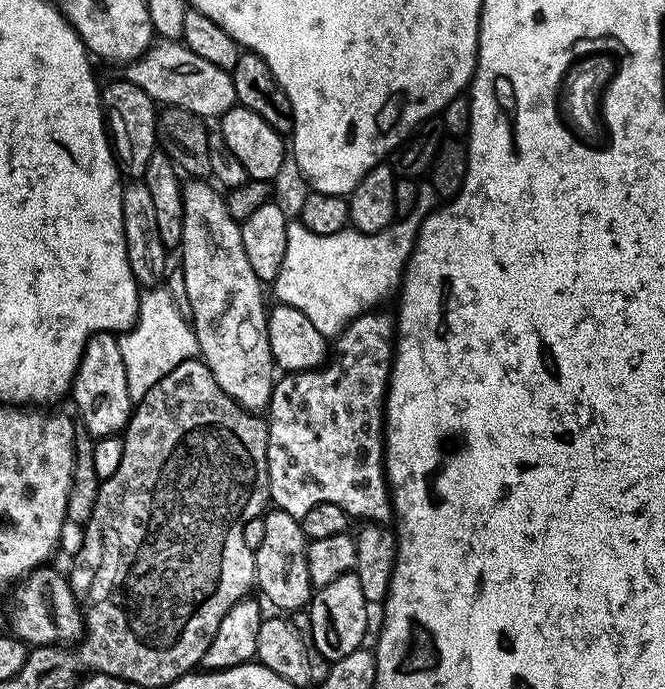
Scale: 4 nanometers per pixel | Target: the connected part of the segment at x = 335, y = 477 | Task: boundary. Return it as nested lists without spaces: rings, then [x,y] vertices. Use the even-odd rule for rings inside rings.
[[[373,310],[370,312],[365,312],[364,315],[357,318],[357,320],[352,320],[349,322],[349,324],[345,324],[343,332],[341,332],[339,336],[335,337],[334,340],[334,344],[336,344],[336,353],[334,353],[333,356],[331,353],[330,359],[327,362],[321,364],[320,367],[308,368],[305,370],[305,372],[290,372],[281,375],[281,380],[279,377],[279,379],[273,383],[272,397],[270,398],[270,402],[268,403],[268,407],[266,409],[266,419],[268,421],[268,494],[271,503],[275,505],[275,507],[281,508],[281,510],[283,510],[283,512],[286,514],[290,514],[291,516],[299,518],[306,514],[306,510],[310,510],[310,506],[318,506],[318,502],[334,502],[338,506],[342,506],[342,510],[346,510],[349,517],[356,518],[356,516],[361,516],[359,519],[364,522],[387,525],[389,521],[393,519],[394,513],[392,510],[392,497],[388,491],[388,481],[384,474],[384,398],[388,394],[388,379],[392,373],[392,354],[394,351],[396,325],[394,323],[393,317],[389,315],[389,313],[387,316],[386,313],[380,311],[381,310]]]

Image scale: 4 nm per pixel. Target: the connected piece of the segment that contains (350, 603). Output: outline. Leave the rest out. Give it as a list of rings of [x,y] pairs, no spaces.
[[[355,571],[342,574],[342,578],[334,578],[330,586],[315,589],[306,611],[312,627],[310,644],[315,655],[322,656],[329,662],[341,660],[346,658],[346,654],[354,654],[354,650],[365,643],[370,605],[366,594],[362,594],[362,585],[358,583]]]

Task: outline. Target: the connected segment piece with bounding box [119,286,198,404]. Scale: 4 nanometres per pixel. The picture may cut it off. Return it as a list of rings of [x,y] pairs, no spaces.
[[[152,286],[141,291],[136,323],[119,337],[119,341],[122,363],[126,366],[126,390],[130,390],[130,398],[134,404],[140,402],[146,394],[146,390],[150,390],[150,386],[154,386],[163,376],[170,374],[170,370],[174,370],[174,366],[193,359],[198,352],[196,329],[192,327],[189,317],[176,304],[171,293],[164,286]]]

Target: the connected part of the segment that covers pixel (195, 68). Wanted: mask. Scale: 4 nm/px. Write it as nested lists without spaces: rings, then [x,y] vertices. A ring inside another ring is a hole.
[[[155,41],[138,59],[129,61],[122,74],[157,104],[190,110],[196,116],[219,118],[238,102],[231,73],[197,56],[181,41]]]

